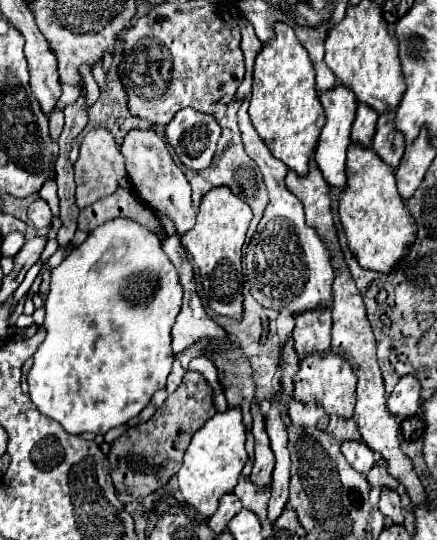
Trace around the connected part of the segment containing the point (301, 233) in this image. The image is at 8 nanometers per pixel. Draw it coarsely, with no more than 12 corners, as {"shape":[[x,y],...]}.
{"shape":[[239,110],[269,204],[245,274],[253,298],[293,314],[329,306],[329,250],[285,186],[289,170]]}

